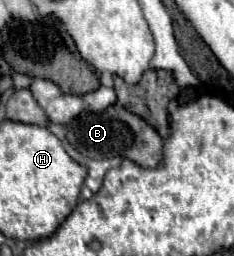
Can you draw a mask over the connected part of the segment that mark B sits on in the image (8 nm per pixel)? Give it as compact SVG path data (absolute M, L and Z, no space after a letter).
M119 103L107 107L101 113L93 113L93 111L81 113L79 117L71 119L65 125L65 129L67 129L65 139L81 155L91 157L91 159L109 159L113 155L119 155L119 157L135 161L141 167L157 167L161 163L161 157L163 157L163 153L161 153L163 139L159 137L159 133L149 123L145 123L141 117L127 111Z

